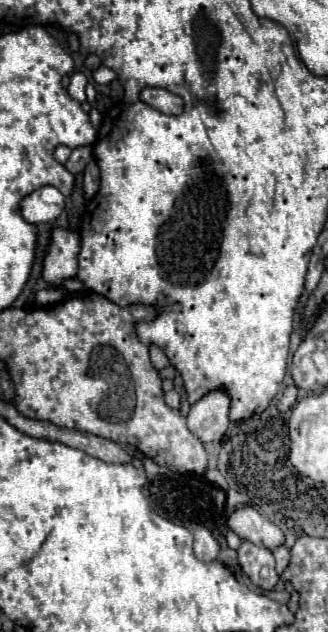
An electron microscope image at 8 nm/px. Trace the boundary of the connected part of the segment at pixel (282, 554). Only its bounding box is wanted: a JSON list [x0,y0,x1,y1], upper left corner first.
[274,546,290,574]

